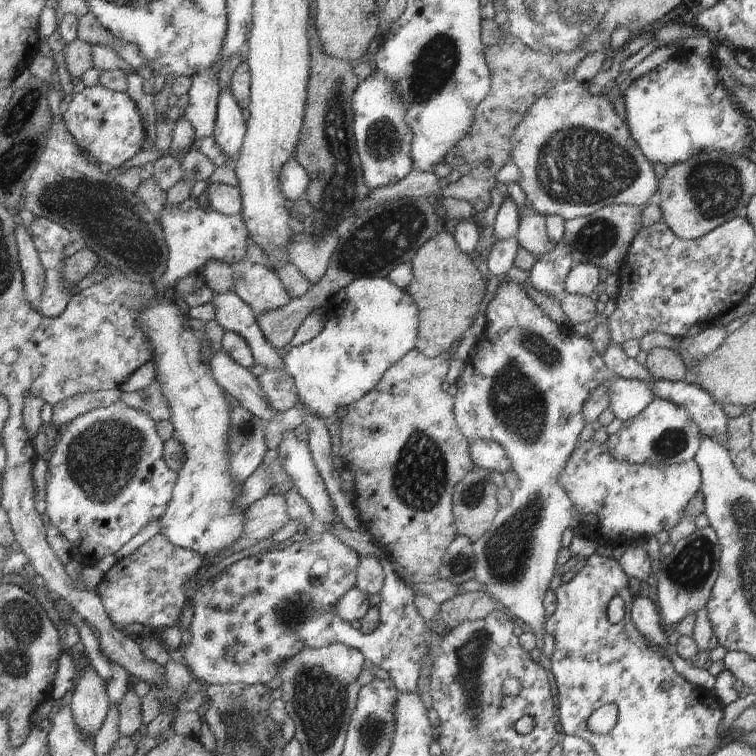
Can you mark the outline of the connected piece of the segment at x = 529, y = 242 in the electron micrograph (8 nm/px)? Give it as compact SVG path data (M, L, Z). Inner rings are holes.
M530 209L528 214L520 220L521 227L515 236L520 246L527 248L531 254L538 258L549 254L556 246L556 242L553 242L547 234L545 217L545 215Z

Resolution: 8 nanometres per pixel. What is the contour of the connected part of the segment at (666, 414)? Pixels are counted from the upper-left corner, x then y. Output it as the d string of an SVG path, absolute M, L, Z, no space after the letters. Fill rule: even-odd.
M653 399L641 414L624 420L620 428L606 440L610 453L623 462L633 464L679 464L694 458L701 442L701 432L681 406L665 399Z

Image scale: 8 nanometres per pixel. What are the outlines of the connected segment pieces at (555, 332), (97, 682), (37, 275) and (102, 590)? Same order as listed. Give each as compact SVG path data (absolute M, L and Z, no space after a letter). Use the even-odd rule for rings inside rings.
M503 282L498 284L496 294L489 302L486 310L484 311L487 320L487 327L483 333L476 340L476 353L465 361L465 368L457 382L457 392L455 397L455 414L457 424L461 432L468 438L469 444L473 442L479 442L479 440L485 440L488 438L490 441L497 442L505 449L507 456L512 459L513 471L518 476L517 488L512 492L513 498L509 506L501 507L500 513L497 514L495 520L493 520L491 528L485 533L483 538L480 538L477 542L473 543L477 560L475 561L475 579L477 582L483 584L485 589L495 600L501 602L506 610L510 614L514 614L520 617L526 624L531 626L531 631L535 632L537 636L537 647L543 648L543 636L545 636L546 628L545 624L548 621L547 609L546 609L546 596L549 592L549 584L551 580L555 578L555 570L557 570L557 552L561 548L561 532L563 528L567 526L571 527L573 524L573 518L578 518L577 509L572 505L571 499L568 494L565 494L564 487L560 482L557 482L557 478L560 477L561 470L568 462L569 454L573 452L575 444L577 442L577 436L584 425L583 420L583 404L589 398L594 388L597 388L603 380L606 380L611 372L605 366L602 357L599 356L597 351L593 349L588 338L580 338L573 332L572 329L564 330L557 326L554 320L551 320L544 312L537 306L537 303L529 298L527 290L523 288L521 283Z
M85 667L69 704L79 730L87 736L96 736L108 718L111 703L105 680L95 668Z
M19 220L16 238L21 270L24 274L25 298L28 298L29 304L39 311L41 296L45 292L45 282L47 282L45 268L32 234Z
M159 532L131 555L119 559L108 573L104 573L98 584L97 592L101 595L107 614L121 629L133 622L139 622L147 628L148 632L158 633L163 629L175 626L177 620L181 618L183 608L188 606L192 597L183 586L187 580L191 580L193 576L200 573L207 561L208 559L194 550L175 546L173 542L169 542L169 538L165 538L163 532Z

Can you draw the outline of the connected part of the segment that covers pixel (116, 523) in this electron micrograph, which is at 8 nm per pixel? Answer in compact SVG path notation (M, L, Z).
M119 400L115 404L108 407L99 407L93 409L83 416L79 416L61 429L57 444L54 446L52 454L47 461L47 470L45 474L46 480L46 510L45 513L50 519L50 522L61 530L73 546L84 548L85 554L91 560L101 560L105 556L117 554L133 536L137 536L149 522L163 518L169 503L173 500L174 488L178 478L178 472L173 472L164 459L164 442L159 436L156 420L151 418L146 412L141 412L136 408L127 406L125 402Z

